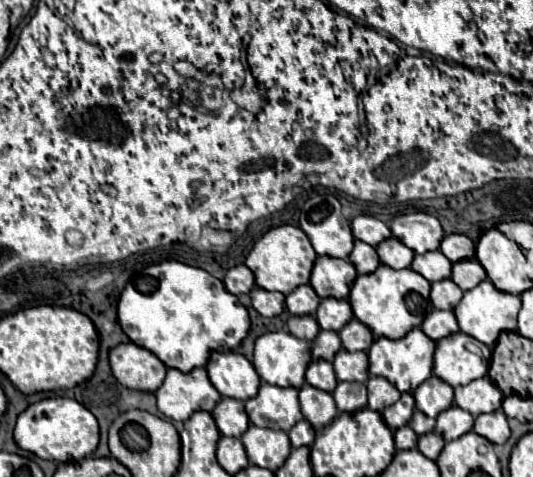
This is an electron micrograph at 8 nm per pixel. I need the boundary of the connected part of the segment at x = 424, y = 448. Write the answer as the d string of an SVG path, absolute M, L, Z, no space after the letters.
M429 432L429 434L419 436L419 442L417 442L419 452L423 456L427 456L429 460L437 460L439 452L443 450L443 446L445 446L445 440L439 434L435 434L435 432Z

